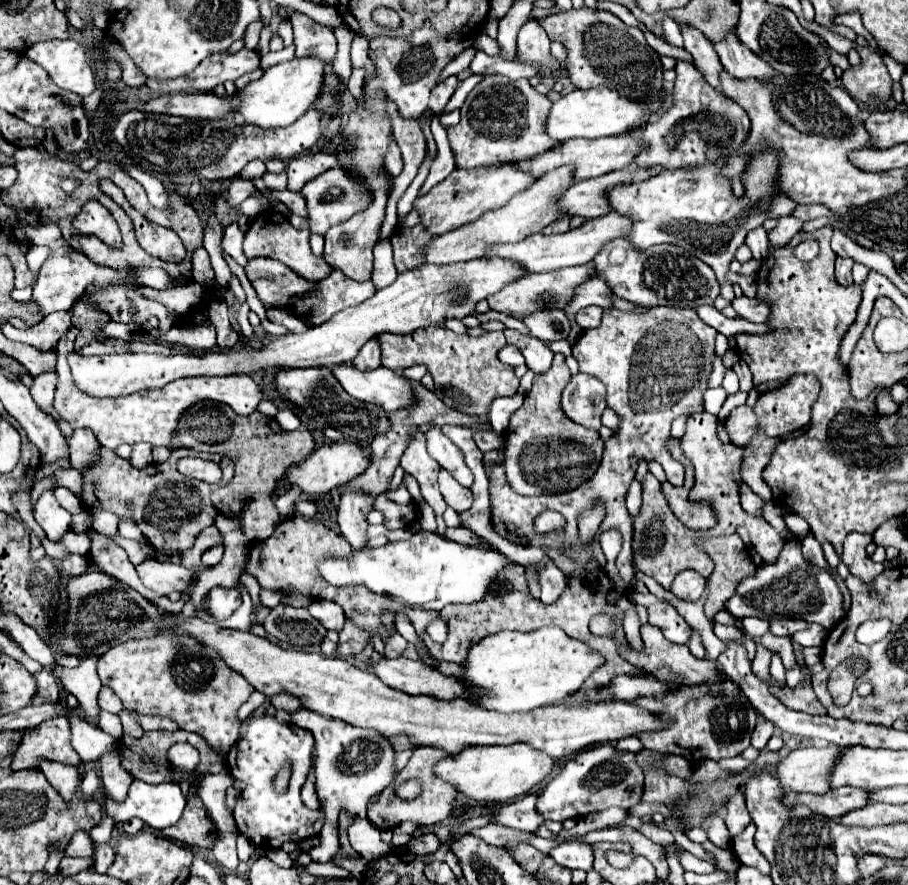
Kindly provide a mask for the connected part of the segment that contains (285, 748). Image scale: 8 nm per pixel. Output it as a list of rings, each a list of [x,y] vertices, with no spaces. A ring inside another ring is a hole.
[[[260,716],[260,718],[254,718],[252,722],[248,722],[244,738],[240,738],[236,742],[236,748],[230,750],[230,754],[226,758],[228,772],[236,780],[246,780],[246,788],[240,792],[240,800],[236,802],[236,808],[234,808],[234,818],[238,824],[238,832],[242,836],[246,836],[254,846],[258,846],[258,848],[280,848],[284,842],[300,842],[300,840],[314,838],[320,834],[320,830],[324,826],[324,812],[322,810],[310,810],[308,806],[304,806],[304,802],[300,798],[300,788],[302,788],[302,784],[308,776],[308,768],[310,768],[310,754],[312,754],[310,732],[292,723],[281,724],[272,716],[270,718]],[[286,762],[292,764],[292,776],[290,776],[286,792],[278,794],[274,790],[274,780],[276,780],[278,770]]]

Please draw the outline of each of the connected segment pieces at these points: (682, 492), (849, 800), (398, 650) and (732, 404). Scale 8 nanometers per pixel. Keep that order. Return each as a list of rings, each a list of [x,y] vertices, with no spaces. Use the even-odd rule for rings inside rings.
[[[670,438],[668,442],[670,442],[672,456],[686,468],[686,482],[682,488],[664,484],[662,486],[664,496],[668,498],[672,511],[682,520],[682,524],[686,524],[688,528],[698,528],[698,530],[712,528],[716,520],[714,520],[714,511],[710,505],[704,502],[691,502],[688,498],[688,492],[694,488],[694,466],[680,450],[680,442],[676,438]]]
[[[832,788],[826,794],[800,794],[790,792],[784,796],[786,804],[806,804],[812,812],[818,812],[826,818],[840,818],[850,810],[864,808],[868,804],[868,792],[858,788]]]
[[[392,632],[392,636],[386,640],[386,658],[398,658],[404,650],[406,650],[406,640],[398,632]]]
[[[739,391],[734,395],[729,395],[720,409],[720,412],[717,416],[718,420],[725,421],[734,408],[745,404],[747,397],[748,392],[743,391]]]

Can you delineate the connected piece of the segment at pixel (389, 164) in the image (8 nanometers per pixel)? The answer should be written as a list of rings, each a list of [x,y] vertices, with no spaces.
[[[392,140],[392,143],[389,146],[385,166],[386,170],[390,172],[393,177],[398,176],[403,170],[401,152],[395,140]]]

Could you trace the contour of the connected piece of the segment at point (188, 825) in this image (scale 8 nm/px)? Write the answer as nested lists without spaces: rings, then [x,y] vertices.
[[[190,788],[188,792],[186,814],[182,814],[176,826],[170,826],[160,832],[168,840],[178,840],[186,846],[198,846],[198,848],[212,848],[218,834],[212,818],[208,816],[202,800],[196,794],[196,788]]]

